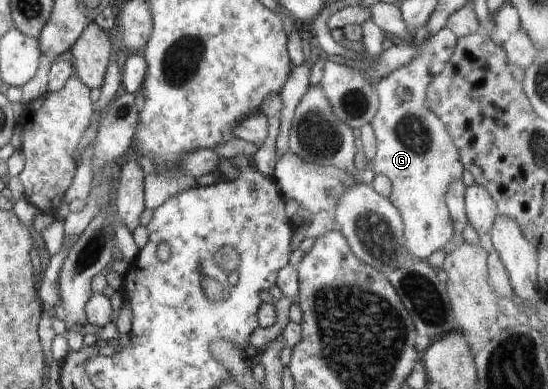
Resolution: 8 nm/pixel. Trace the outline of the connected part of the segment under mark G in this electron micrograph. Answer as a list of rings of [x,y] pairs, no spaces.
[[[447,26],[439,29],[425,44],[421,44],[420,53],[395,73],[374,85],[378,92],[380,105],[378,113],[370,125],[376,136],[376,155],[370,157],[371,168],[377,175],[386,176],[392,184],[389,200],[397,207],[404,224],[404,239],[406,247],[413,259],[425,261],[436,250],[446,250],[451,246],[454,226],[445,202],[448,186],[457,179],[468,180],[467,172],[460,161],[460,154],[454,145],[445,125],[425,104],[429,83],[445,68],[456,47],[457,36]]]

